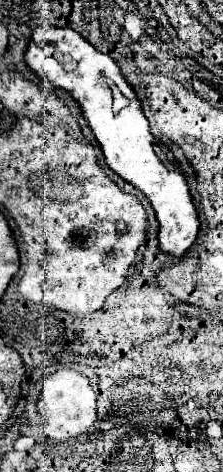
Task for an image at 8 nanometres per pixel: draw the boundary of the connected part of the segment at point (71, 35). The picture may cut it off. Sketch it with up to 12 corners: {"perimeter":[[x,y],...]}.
{"perimeter":[[39,25],[37,77],[71,93],[107,167],[151,201],[161,249],[199,233],[187,179],[119,65]]}

